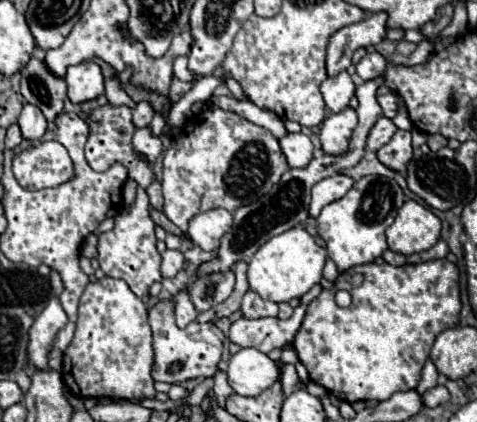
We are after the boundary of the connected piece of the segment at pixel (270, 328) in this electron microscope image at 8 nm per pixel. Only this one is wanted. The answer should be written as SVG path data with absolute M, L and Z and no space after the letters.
M314 285L304 297L302 297L302 305L294 309L294 315L286 321L274 319L274 317L266 317L266 319L246 319L240 317L232 323L230 327L230 341L240 345L240 347L256 347L262 353L270 353L274 347L282 347L284 343L290 343L296 335L296 331L300 329L300 323L304 319L304 311L306 305L320 295L322 287Z

